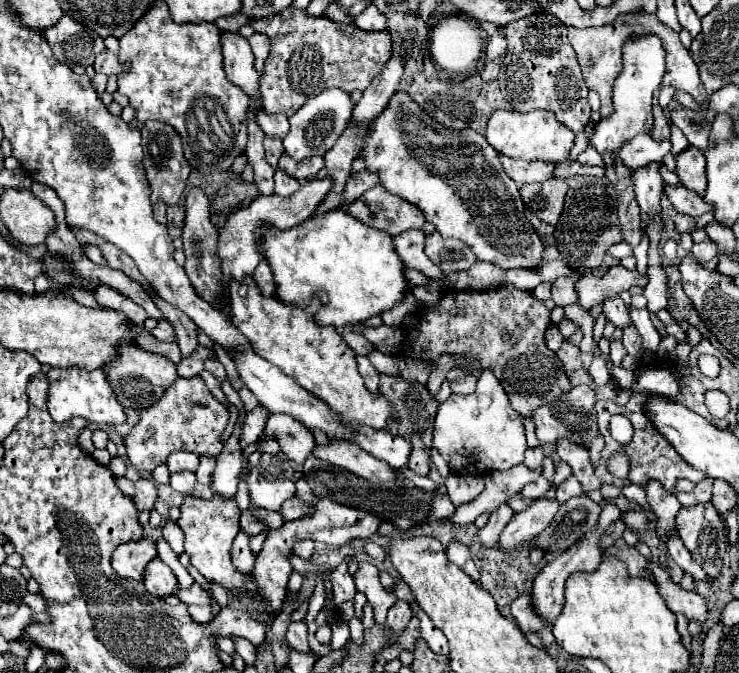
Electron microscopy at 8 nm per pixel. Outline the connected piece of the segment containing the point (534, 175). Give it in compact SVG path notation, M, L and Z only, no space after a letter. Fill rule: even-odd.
M498 153L498 159L500 159L504 171L508 173L508 177L512 177L518 185L542 183L542 181L550 179L552 171L554 171L554 163L542 163L542 161L530 163L530 161L506 157L504 153Z

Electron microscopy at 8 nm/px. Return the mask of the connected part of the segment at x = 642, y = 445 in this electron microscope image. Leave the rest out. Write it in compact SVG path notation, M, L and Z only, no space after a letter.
M632 393L630 401L620 407L620 411L624 411L624 415L632 421L632 427L634 427L634 437L632 437L632 443L630 445L618 445L612 437L610 437L610 431L606 435L602 435L606 439L606 453L612 453L612 451L624 451L628 455L628 461L630 461L630 473L626 477L626 483L636 483L636 485L646 485L646 479L658 479L664 483L666 491L674 491L674 483L678 479L690 479L692 483L698 483L702 481L706 475L702 475L698 469L690 467L672 447L670 443L666 443L666 439L662 439L662 435L658 435L654 431L654 427L650 427L650 421L646 421L646 417L642 415L642 399L646 399L648 393Z

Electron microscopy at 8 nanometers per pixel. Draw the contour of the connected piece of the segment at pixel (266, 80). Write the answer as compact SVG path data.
M290 7L278 15L251 18L250 24L256 32L271 37L270 55L262 75L266 113L274 111L290 117L308 97L328 87L338 87L346 93L354 89L364 91L392 57L388 33L362 31L354 23L336 23L326 17L308 17L304 11L292 11Z

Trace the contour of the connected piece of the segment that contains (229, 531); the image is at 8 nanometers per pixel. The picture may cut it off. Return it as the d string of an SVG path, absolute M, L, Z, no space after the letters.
M186 497L184 503L180 505L180 519L178 525L182 527L186 539L184 539L184 549L190 557L190 563L208 579L214 581L222 587L226 587L248 611L260 611L262 615L274 617L278 615L272 607L270 601L260 593L258 583L252 573L242 573L232 565L232 541L240 531L240 509L234 499L196 499L196 497Z

